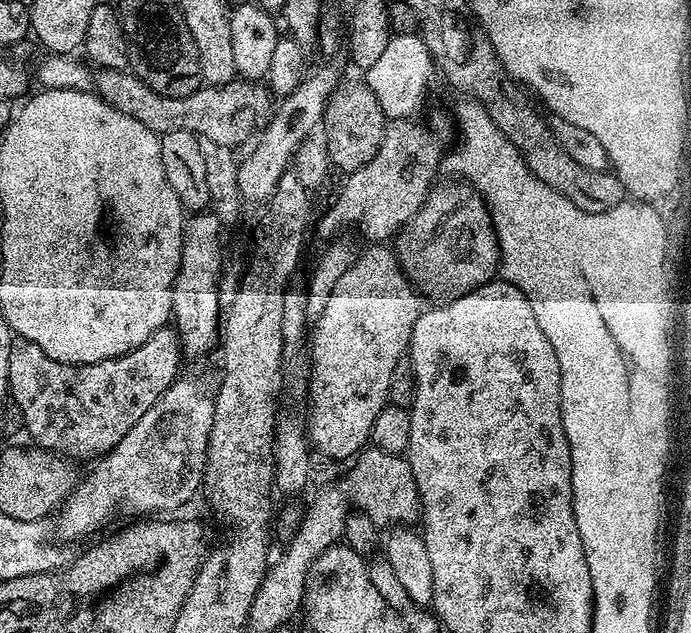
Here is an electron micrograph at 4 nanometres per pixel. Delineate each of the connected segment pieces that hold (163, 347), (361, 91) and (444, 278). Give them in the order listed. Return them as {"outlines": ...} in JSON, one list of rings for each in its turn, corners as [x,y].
{"outlines":[[[[172,326],[150,334],[142,346],[125,356],[97,364],[63,364],[34,346],[34,342],[16,338],[10,346],[8,391],[21,407],[24,428],[32,435],[33,445],[76,462],[87,456],[100,458],[130,434],[130,426],[181,375],[180,352],[180,337]]],[[[364,82],[341,83],[328,99],[324,118],[329,161],[333,165],[336,163],[344,174],[358,170],[374,159],[382,146],[384,130],[390,123],[378,98],[374,98],[374,90],[370,90]]],[[[455,182],[433,187],[423,197],[424,205],[415,209],[412,221],[404,225],[395,241],[394,248],[398,253],[398,267],[412,287],[421,297],[432,299],[432,302],[456,300],[497,279],[500,266],[500,243],[496,241],[496,230],[492,227],[492,216],[484,197],[467,182]]]]}

